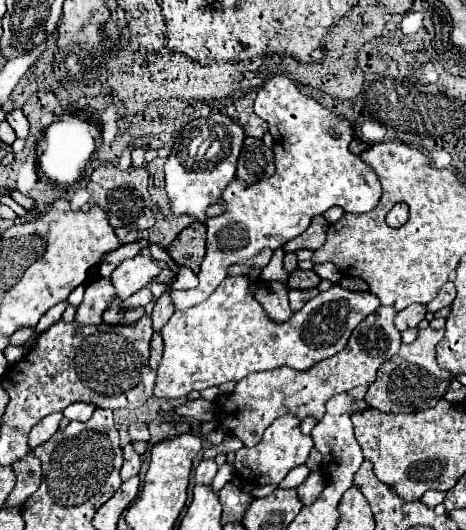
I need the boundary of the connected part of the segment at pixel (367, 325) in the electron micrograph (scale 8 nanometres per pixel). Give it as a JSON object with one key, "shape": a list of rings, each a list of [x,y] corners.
{"shape":[[[378,307],[372,315],[368,315],[350,335],[348,345],[336,353],[334,357],[320,361],[308,371],[294,371],[286,367],[278,367],[272,371],[252,373],[236,383],[234,393],[222,395],[220,403],[226,401],[236,403],[234,413],[222,413],[220,421],[226,433],[238,435],[246,447],[254,447],[260,443],[262,433],[268,425],[274,423],[280,415],[294,413],[298,419],[316,417],[322,419],[326,411],[326,401],[336,393],[346,393],[358,385],[370,385],[376,377],[378,367],[388,361],[388,355],[396,355],[400,349],[400,331],[394,327],[396,311],[390,307]]]}

